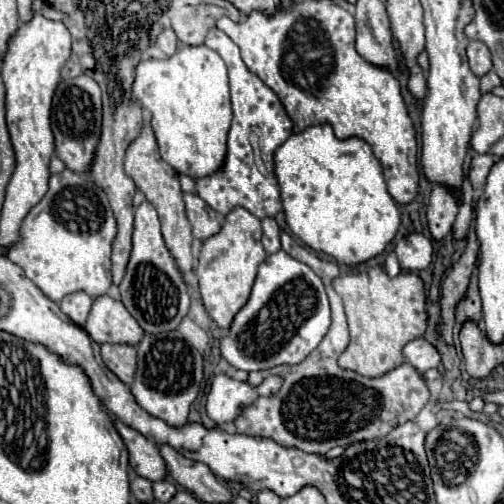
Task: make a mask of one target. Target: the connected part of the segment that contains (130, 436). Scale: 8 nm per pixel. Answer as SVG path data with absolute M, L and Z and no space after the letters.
M115 420L115 428L121 434L121 438L123 438L123 442L125 442L127 450L129 450L131 468L139 476L143 476L143 478L147 478L151 482L163 480L167 470L165 470L165 462L163 462L163 458L159 454L157 444L153 440L145 438L143 434L139 434L137 430L125 426L121 420Z

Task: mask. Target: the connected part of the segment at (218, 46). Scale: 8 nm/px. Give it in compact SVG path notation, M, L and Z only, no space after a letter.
M211 28L205 38L205 46L219 52L219 56L225 60L229 68L233 122L227 140L225 164L217 174L197 180L197 194L221 216L227 216L237 206L247 208L257 218L275 216L281 210L281 190L273 158L275 150L291 136L293 122L285 114L285 108L281 106L275 92L247 70L247 66L241 60L239 46L225 32L221 32L219 28Z

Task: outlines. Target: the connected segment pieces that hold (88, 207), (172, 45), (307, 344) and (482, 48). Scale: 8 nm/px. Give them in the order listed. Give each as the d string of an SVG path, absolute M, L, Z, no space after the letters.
M65 168L61 174L53 174L49 180L49 192L43 196L43 200L31 208L31 212L25 216L21 226L21 240L9 248L7 256L19 264L25 270L25 276L41 288L41 292L53 300L61 302L65 296L73 292L87 292L91 298L99 298L107 294L111 288L111 252L113 252L113 240L117 236L117 222L111 210L111 204L107 200L107 194L101 186L91 182L79 172L73 172Z
M171 28L163 30L163 34L157 38L155 44L157 44L167 56L173 56L173 54L179 50L179 40L177 40L177 36L175 36L175 32L173 32Z
M279 250L261 262L249 302L239 310L221 340L221 356L245 372L299 364L319 346L329 326L331 308L321 278L307 264Z
M469 42L467 46L467 56L469 56L469 64L471 64L471 72L475 76L485 76L491 68L493 68L493 60L491 60L491 52L483 42Z

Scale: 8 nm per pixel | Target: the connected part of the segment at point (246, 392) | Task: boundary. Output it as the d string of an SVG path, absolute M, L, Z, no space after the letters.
M219 374L211 384L205 408L209 418L221 426L235 420L235 416L239 416L243 408L255 402L255 396L259 396L257 390L247 382L239 382L225 374Z

